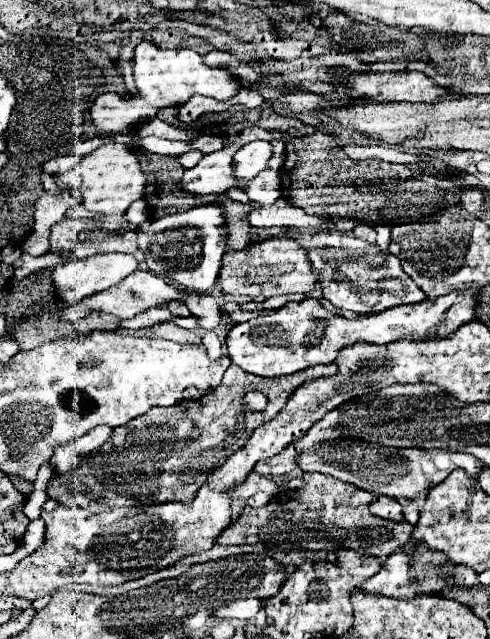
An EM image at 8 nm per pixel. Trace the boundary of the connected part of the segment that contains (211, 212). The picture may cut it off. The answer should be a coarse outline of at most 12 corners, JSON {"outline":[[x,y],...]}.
{"outline":[[223,210],[145,220],[145,264],[193,294],[217,282]]}

